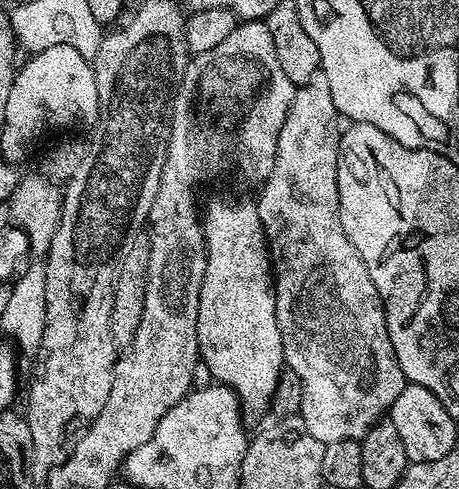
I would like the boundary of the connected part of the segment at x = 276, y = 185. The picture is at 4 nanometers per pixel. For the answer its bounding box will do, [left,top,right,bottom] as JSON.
[257,71,409,445]

